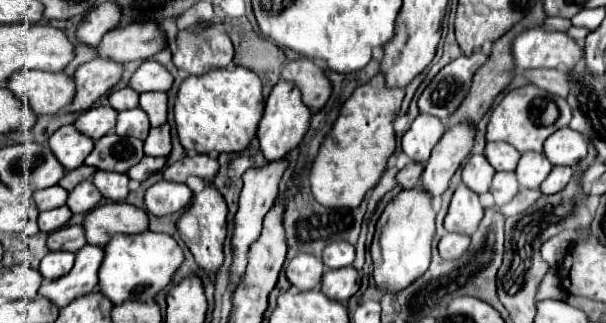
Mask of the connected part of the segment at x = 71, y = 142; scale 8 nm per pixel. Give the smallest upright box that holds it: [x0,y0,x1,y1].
[50,125,94,171]

